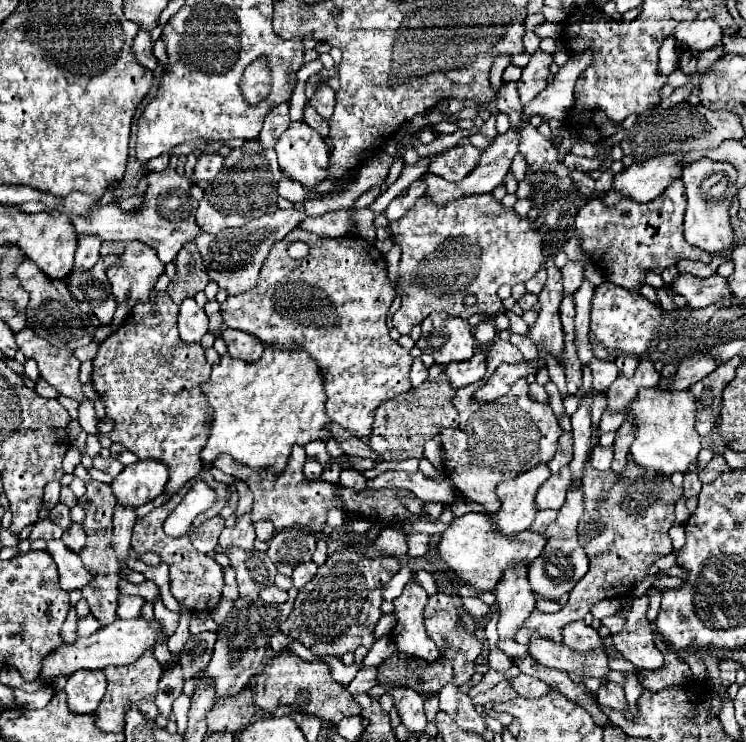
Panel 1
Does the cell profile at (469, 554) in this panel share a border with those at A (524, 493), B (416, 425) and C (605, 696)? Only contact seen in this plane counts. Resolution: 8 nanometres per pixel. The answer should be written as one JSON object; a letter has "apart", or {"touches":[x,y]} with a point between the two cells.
{"A":{"touches":[502,533]},"B":"apart","C":"apart"}

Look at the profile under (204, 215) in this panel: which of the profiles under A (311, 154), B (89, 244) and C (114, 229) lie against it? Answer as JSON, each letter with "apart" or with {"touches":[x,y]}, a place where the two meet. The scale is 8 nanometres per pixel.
{"A":{"touches":[277,161]},"B":"apart","C":{"touches":[195,218]}}

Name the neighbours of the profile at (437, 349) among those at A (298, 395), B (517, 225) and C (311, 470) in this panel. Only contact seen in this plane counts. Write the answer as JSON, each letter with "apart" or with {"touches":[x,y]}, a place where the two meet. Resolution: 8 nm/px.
{"A":"apart","B":{"touches":[444,312]},"C":"apart"}

